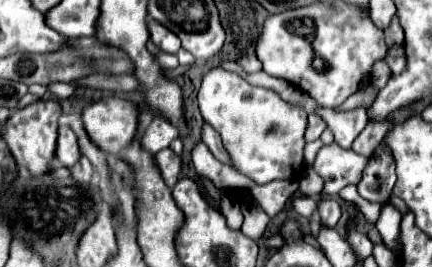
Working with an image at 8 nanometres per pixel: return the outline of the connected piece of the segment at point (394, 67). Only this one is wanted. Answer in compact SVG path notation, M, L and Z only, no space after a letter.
M389 51L389 55L385 57L389 69L393 75L399 75L403 69L405 69L405 57L403 57L403 51Z

